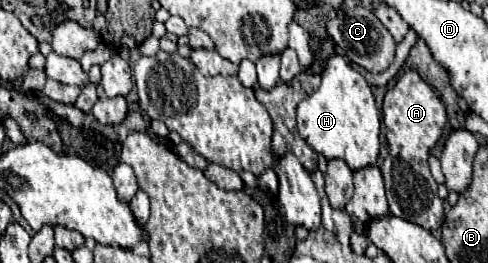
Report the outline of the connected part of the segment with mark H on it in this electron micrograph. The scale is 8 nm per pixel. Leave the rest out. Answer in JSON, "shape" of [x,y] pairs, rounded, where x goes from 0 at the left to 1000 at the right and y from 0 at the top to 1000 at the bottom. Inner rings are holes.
{"shape":[[[699,209],[670,232],[654,338],[633,361],[609,414],[609,490],[629,551],[670,612],[699,605],[719,650],[773,620],[781,551],[781,452],[760,331]]]}

